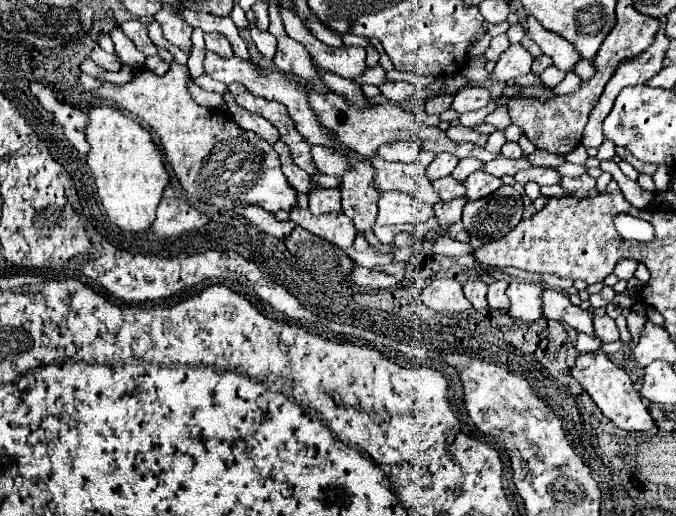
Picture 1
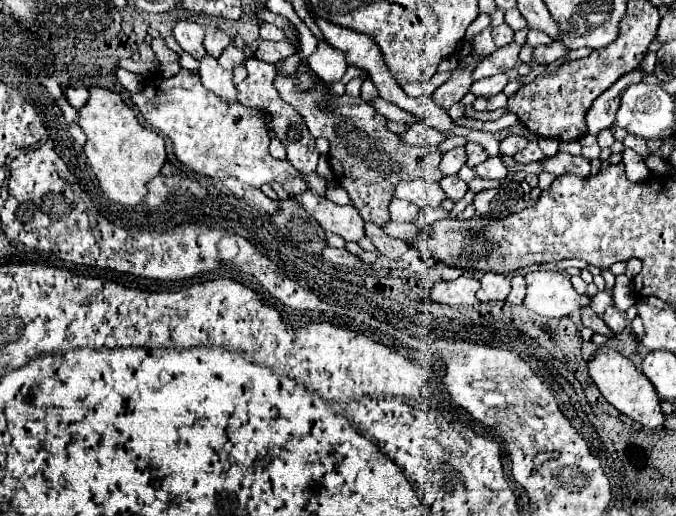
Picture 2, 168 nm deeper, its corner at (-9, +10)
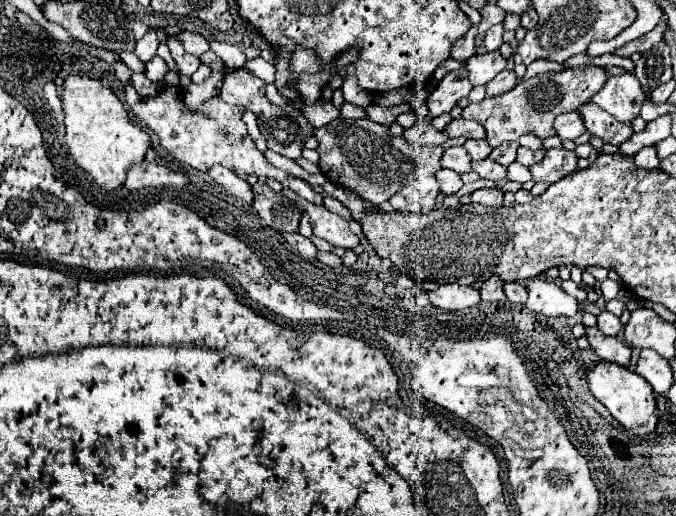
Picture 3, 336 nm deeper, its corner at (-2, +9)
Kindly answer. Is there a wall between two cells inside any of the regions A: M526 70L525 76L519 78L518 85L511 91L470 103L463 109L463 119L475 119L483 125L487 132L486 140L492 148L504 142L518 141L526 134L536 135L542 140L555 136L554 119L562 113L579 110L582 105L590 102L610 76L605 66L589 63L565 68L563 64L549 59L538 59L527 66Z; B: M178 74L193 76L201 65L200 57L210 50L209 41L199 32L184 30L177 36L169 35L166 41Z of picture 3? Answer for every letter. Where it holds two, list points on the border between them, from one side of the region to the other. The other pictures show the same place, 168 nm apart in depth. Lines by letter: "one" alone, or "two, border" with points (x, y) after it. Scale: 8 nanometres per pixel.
A: two, border (564, 67), (560, 70), (540, 72), (519, 81)
B: two, border (177, 36), (181, 45), (190, 54), (194, 54), (199, 58)

